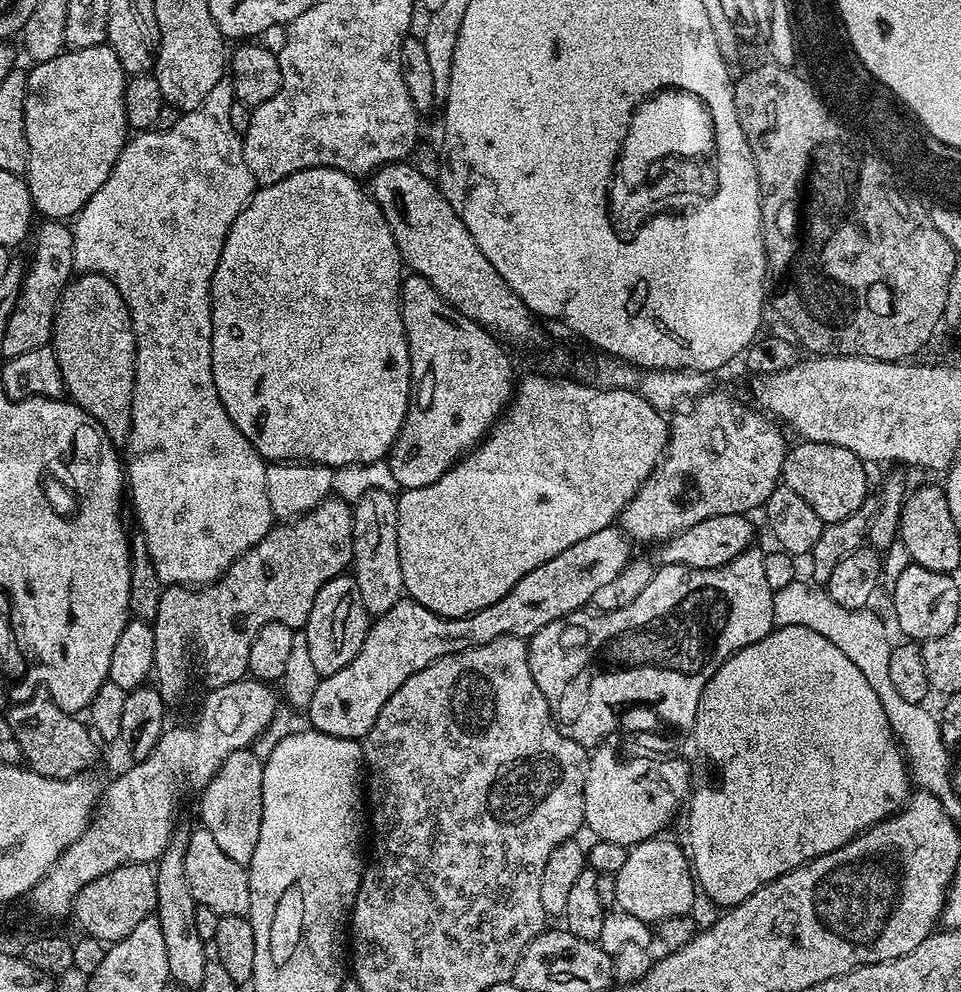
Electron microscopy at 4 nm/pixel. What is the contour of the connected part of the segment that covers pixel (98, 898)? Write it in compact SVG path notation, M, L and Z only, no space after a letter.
M123 864L102 878L94 878L78 890L72 904L71 915L80 923L80 932L105 942L115 942L126 938L138 922L142 922L156 910L156 874L152 864Z

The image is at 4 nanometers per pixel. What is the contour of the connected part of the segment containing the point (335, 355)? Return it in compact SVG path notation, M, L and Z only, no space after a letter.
M337 168L298 170L294 174L282 178L282 182L257 187L256 191L252 193L250 202L244 207L242 214L238 214L238 218L234 218L234 222L226 234L226 242L222 246L222 254L218 258L218 266L214 270L212 279L212 373L214 374L214 386L218 390L218 398L222 398L222 406L226 406L226 414L230 414L234 426L238 426L238 430L242 430L244 437L256 447L258 454L263 456L265 461L311 462L324 464L327 468L335 470L350 467L352 464L368 464L374 463L376 460L383 460L387 457L388 451L392 449L392 443L398 438L398 434L402 430L402 422L408 413L408 403L412 400L412 375L410 374L408 339L406 330L402 326L402 314L400 313L400 286L402 283L400 251L394 242L394 234L390 234L390 222L386 222L386 218L371 191L365 185L363 188L360 184L363 183L357 177Z

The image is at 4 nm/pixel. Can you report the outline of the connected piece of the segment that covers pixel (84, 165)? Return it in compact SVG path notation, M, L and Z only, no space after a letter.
M107 42L98 46L90 46L89 48L65 50L59 56L55 56L49 60L41 60L33 63L31 66L33 68L30 68L28 72L28 85L26 86L26 142L28 143L28 170L26 179L28 189L32 195L32 207L39 215L41 212L41 217L64 222L69 218L75 217L80 209L86 206L89 198L100 189L102 182L106 182L106 178L110 178L112 168L116 165L120 157L120 151L129 139L130 129L128 119L126 118L126 106L124 105L126 73L124 67L118 62L118 54L114 54L114 50Z

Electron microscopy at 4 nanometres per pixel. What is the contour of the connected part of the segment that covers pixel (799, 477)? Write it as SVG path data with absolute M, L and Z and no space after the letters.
M813 440L796 443L800 444L793 443L784 456L782 483L796 491L825 524L850 518L850 514L858 511L869 499L865 461L837 444L823 444Z

